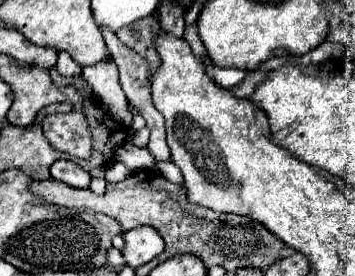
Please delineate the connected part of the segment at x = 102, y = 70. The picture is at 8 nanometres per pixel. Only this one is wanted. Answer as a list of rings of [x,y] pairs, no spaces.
[[[107,61],[97,63],[95,67],[83,67],[83,77],[91,83],[107,113],[125,125],[131,125],[131,111],[127,109],[127,97],[121,89],[117,65],[113,61]]]

